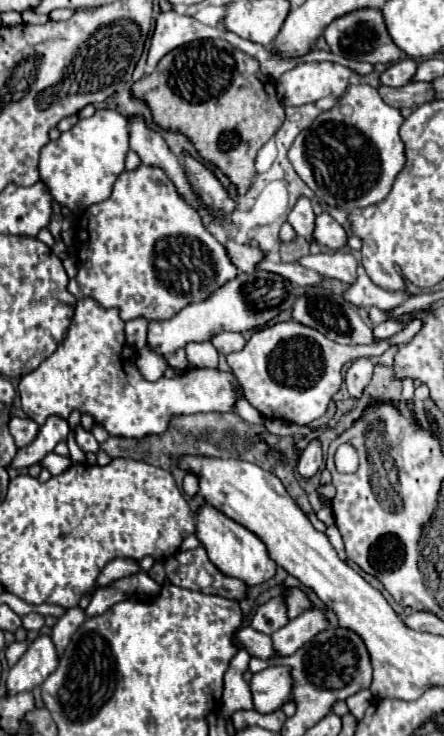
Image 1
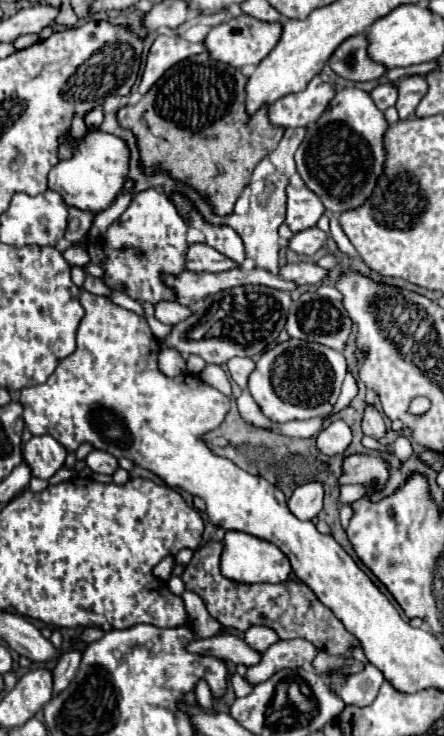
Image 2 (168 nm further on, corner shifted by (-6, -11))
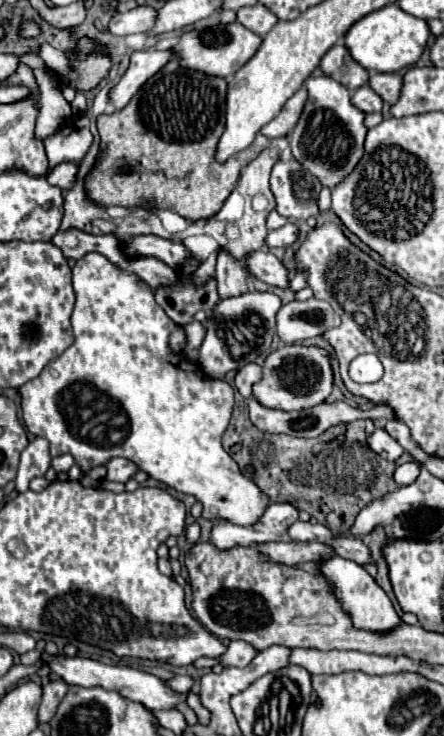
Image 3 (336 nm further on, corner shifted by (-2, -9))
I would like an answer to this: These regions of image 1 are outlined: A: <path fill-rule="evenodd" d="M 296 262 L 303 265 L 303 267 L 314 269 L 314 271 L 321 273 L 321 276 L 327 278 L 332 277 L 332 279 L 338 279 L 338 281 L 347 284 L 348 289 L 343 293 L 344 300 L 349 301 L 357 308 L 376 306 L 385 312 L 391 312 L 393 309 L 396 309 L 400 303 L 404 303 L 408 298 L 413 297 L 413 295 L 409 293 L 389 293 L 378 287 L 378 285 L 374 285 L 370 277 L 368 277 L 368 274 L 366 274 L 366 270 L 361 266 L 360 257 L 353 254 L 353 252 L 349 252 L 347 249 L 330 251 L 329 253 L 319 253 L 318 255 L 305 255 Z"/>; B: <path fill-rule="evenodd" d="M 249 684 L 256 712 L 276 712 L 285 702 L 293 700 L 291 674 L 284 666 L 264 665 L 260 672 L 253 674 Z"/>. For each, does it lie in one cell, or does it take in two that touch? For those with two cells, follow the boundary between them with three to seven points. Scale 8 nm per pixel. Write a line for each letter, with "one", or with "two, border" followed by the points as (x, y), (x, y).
A: two, border (360, 266), (357, 268), (356, 282), (348, 286)
B: one

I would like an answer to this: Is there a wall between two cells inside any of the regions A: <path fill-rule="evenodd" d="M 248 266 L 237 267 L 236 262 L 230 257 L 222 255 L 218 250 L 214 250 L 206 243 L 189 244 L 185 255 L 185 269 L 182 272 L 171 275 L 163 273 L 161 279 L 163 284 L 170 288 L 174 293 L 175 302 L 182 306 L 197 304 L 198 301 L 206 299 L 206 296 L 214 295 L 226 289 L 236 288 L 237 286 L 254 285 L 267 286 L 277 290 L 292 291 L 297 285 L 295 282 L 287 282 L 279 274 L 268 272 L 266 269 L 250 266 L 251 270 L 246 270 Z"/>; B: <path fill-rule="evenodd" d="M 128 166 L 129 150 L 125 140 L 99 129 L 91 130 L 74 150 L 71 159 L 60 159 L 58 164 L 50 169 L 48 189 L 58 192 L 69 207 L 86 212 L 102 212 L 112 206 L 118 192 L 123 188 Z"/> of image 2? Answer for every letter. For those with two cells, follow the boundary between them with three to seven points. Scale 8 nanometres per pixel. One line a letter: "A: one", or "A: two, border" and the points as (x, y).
A: two, border (237, 267), (215, 272), (185, 269)
B: one

